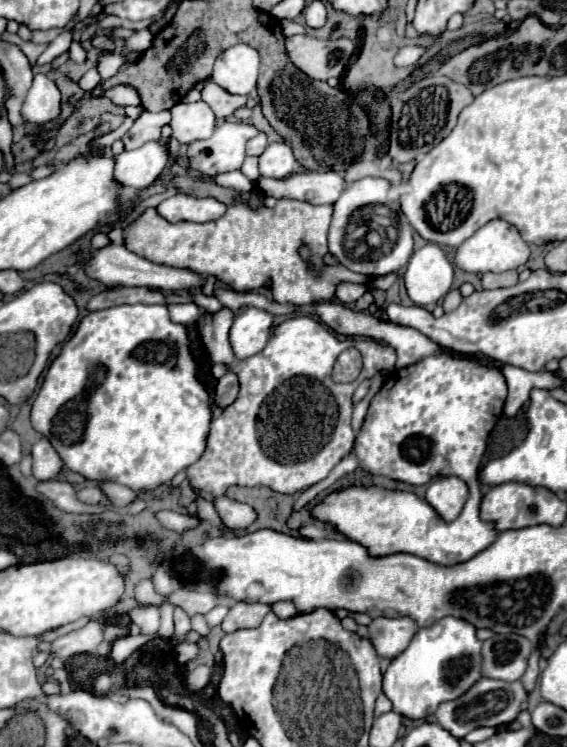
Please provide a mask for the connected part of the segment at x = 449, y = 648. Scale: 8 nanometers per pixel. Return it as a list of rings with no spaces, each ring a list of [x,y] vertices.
[[[444,617],[428,629],[420,629],[404,653],[392,659],[384,673],[384,693],[394,703],[394,711],[408,719],[432,715],[442,701],[452,701],[466,693],[480,679],[480,645],[476,627],[464,619]]]

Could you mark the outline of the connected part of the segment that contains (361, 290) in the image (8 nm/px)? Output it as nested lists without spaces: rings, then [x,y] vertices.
[[[344,283],[344,285],[338,285],[336,289],[336,297],[340,303],[354,303],[356,299],[360,299],[362,295],[367,291],[366,285],[352,285],[352,283]]]

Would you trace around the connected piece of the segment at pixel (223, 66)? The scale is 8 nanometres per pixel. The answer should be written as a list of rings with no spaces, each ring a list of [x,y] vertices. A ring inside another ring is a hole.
[[[238,43],[216,57],[212,81],[234,95],[250,95],[256,89],[258,51]]]

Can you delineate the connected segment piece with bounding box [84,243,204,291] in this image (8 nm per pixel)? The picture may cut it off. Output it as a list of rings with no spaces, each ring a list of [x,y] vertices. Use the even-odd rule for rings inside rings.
[[[110,243],[104,249],[92,251],[92,257],[84,263],[84,267],[88,271],[88,277],[98,279],[106,287],[120,285],[120,287],[150,287],[150,289],[162,289],[162,291],[182,291],[188,287],[202,287],[204,285],[204,277],[198,273],[144,261],[142,257],[136,257],[126,247],[116,245],[116,243]]]

